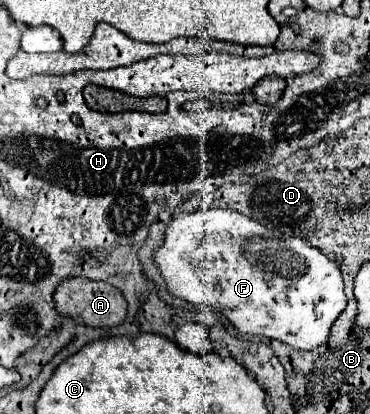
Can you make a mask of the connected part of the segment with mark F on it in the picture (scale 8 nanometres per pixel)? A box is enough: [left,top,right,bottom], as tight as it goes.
[153,208,347,350]

